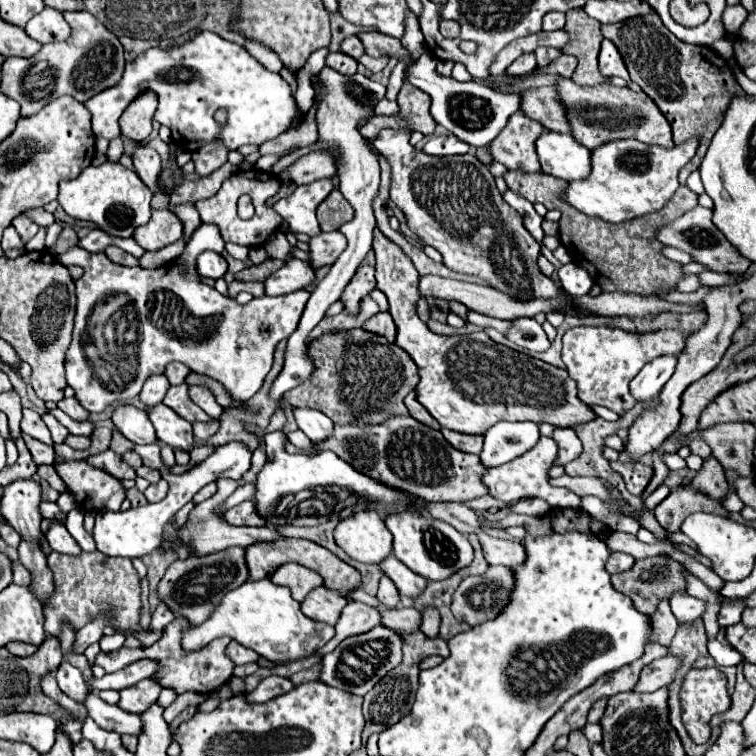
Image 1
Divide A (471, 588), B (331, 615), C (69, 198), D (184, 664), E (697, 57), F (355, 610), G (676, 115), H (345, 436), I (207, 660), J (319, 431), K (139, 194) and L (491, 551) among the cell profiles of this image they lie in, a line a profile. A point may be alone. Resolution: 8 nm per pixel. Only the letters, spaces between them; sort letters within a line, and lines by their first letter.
A
B
C K
D I
E G
F
H
J
L

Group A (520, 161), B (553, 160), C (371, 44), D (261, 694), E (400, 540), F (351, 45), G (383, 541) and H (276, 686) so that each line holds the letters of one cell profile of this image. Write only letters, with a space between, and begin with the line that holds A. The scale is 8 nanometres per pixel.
A
B
C
D H
E
F
G

